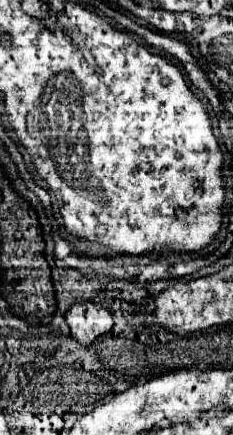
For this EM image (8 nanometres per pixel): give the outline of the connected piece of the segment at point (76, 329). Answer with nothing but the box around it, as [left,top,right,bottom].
[66,302,114,346]

